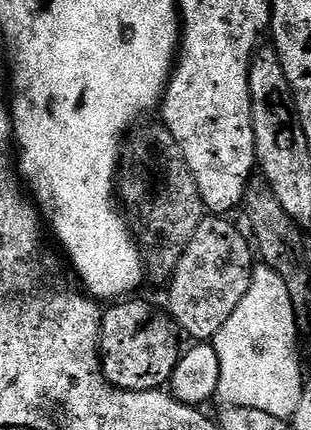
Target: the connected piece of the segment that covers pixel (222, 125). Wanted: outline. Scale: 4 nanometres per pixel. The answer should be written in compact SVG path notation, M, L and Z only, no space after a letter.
M231 18L231 24L223 24L223 20L219 20L219 32L203 32L204 28L207 28L207 25L197 22L193 26L182 25L181 47L177 52L177 63L174 65L161 99L161 109L163 108L162 123L171 131L177 146L183 151L185 162L199 187L199 197L203 200L204 209L211 214L231 214L227 212L233 211L234 208L238 209L242 205L243 196L247 192L247 185L257 168L255 135L253 134L253 122L251 121L251 95L249 94L248 72L251 69L253 53L260 47L261 41L259 40L261 40L264 33L259 29L259 18L257 18L257 22L255 22L255 18Z

